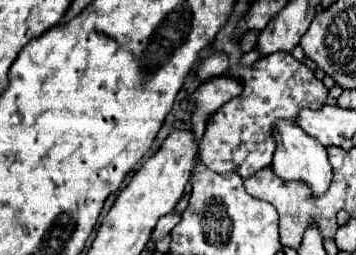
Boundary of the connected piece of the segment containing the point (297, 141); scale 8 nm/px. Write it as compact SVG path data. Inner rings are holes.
M279 121L275 125L275 141L277 141L277 151L273 155L273 163L271 169L285 181L303 181L309 185L311 197L321 197L323 193L327 193L331 181L333 181L333 169L329 165L329 155L327 149L315 141L313 137L309 137L303 129L299 129L299 125L289 123L289 121Z

